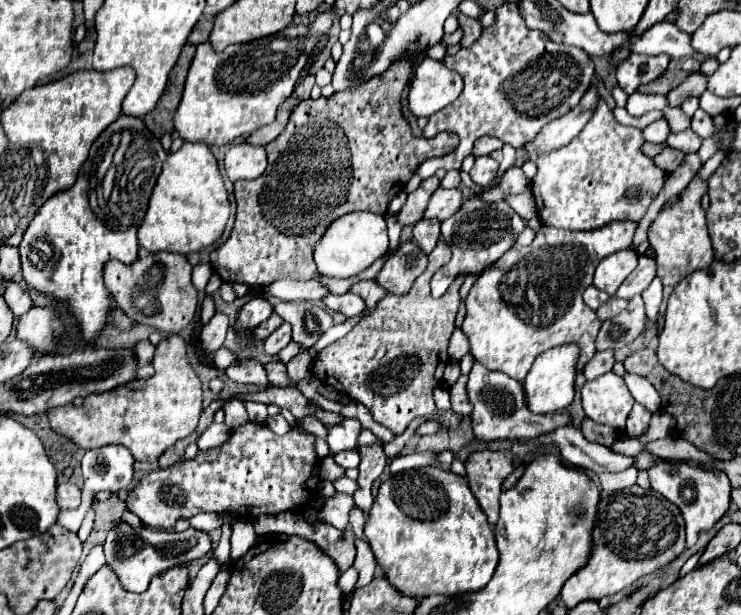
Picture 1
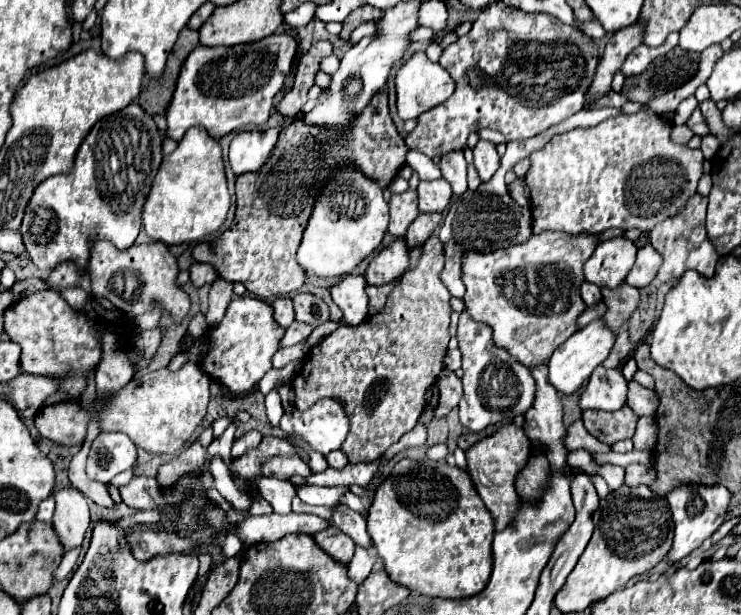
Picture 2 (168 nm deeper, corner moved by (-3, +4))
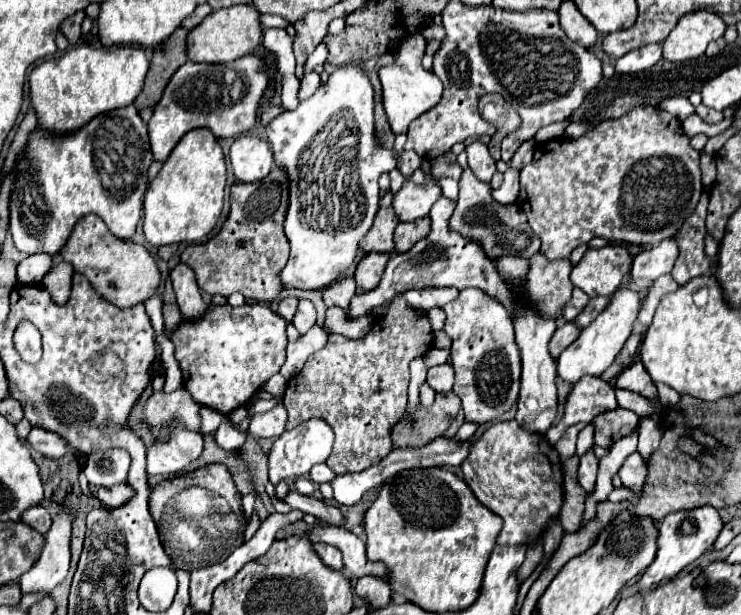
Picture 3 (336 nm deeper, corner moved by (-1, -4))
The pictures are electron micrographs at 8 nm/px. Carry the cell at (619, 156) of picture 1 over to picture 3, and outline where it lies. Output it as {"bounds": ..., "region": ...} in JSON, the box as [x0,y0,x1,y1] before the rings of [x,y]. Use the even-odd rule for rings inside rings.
{"bounds":[518,107,702,259],"region":[[[658,107],[632,109],[624,117],[610,119],[578,139],[558,137],[540,143],[532,161],[520,171],[518,207],[526,213],[530,227],[542,239],[540,253],[548,259],[568,259],[570,253],[592,237],[626,241],[634,245],[658,245],[674,237],[682,223],[694,213],[702,195],[700,153],[692,149],[676,117]]]}

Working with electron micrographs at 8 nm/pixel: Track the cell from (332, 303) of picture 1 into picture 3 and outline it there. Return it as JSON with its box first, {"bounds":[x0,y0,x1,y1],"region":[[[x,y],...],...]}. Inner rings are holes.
{"bounds":[322,275,356,307],"region":[[[346,275],[342,277],[340,281],[332,283],[324,293],[322,293],[322,299],[328,307],[332,305],[338,305],[338,307],[348,307],[350,299],[356,295],[356,285],[354,285],[354,277],[352,275]]]}

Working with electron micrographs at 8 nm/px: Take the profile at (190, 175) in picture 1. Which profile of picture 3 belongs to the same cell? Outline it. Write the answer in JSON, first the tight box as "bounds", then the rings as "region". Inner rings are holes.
{"bounds":[144,129,226,245],"region":[[[194,129],[180,139],[180,145],[172,149],[170,157],[162,163],[160,173],[150,183],[144,195],[144,235],[152,245],[170,245],[170,243],[196,243],[202,241],[216,225],[222,213],[222,199],[224,199],[224,185],[226,185],[226,161],[222,147],[208,129]]]}

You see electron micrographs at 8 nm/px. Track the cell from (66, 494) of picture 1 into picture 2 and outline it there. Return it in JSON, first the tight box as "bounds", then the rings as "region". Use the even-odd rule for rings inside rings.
{"bounds":[54,487,90,551],"region":[[[64,487],[54,491],[54,499],[56,499],[54,529],[68,551],[84,541],[84,535],[90,527],[88,501],[74,487]]]}

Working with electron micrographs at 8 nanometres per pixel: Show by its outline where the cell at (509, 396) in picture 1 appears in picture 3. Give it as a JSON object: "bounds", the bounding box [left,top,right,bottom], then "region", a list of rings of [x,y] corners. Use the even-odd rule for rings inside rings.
{"bounds":[442,289,520,425],"region":[[[480,289],[460,291],[460,295],[442,309],[446,313],[444,333],[452,339],[450,357],[452,357],[452,367],[456,371],[456,383],[452,391],[462,399],[466,421],[474,421],[480,425],[494,421],[518,401],[518,391],[520,391],[520,351],[514,341],[512,319],[504,309],[504,305],[500,305],[494,297],[486,297],[486,293]]]}

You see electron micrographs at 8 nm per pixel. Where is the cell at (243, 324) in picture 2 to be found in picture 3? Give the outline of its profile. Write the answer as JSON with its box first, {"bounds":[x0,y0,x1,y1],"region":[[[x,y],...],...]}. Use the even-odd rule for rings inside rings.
{"bounds":[164,303,288,415],"region":[[[244,303],[242,307],[208,305],[202,317],[192,321],[182,317],[180,325],[174,331],[164,329],[164,335],[174,343],[174,357],[182,371],[182,385],[192,395],[192,399],[218,413],[222,411],[224,415],[230,415],[236,407],[248,403],[256,391],[284,365],[288,343],[286,325],[288,323],[278,313],[262,303]]]}

